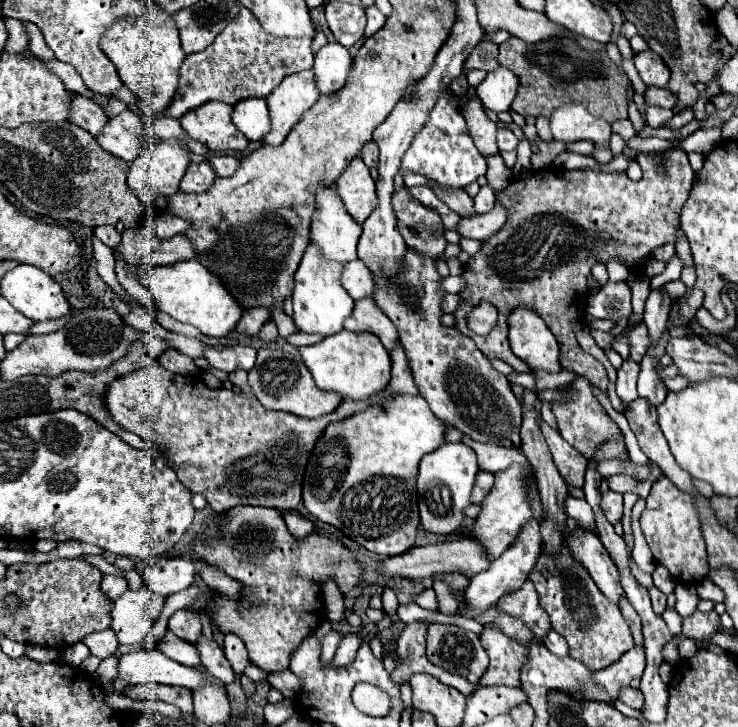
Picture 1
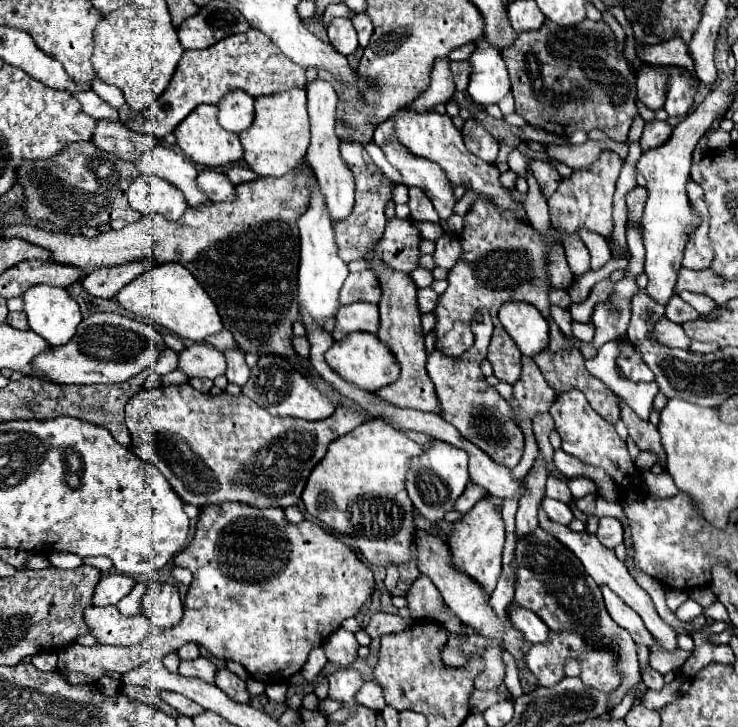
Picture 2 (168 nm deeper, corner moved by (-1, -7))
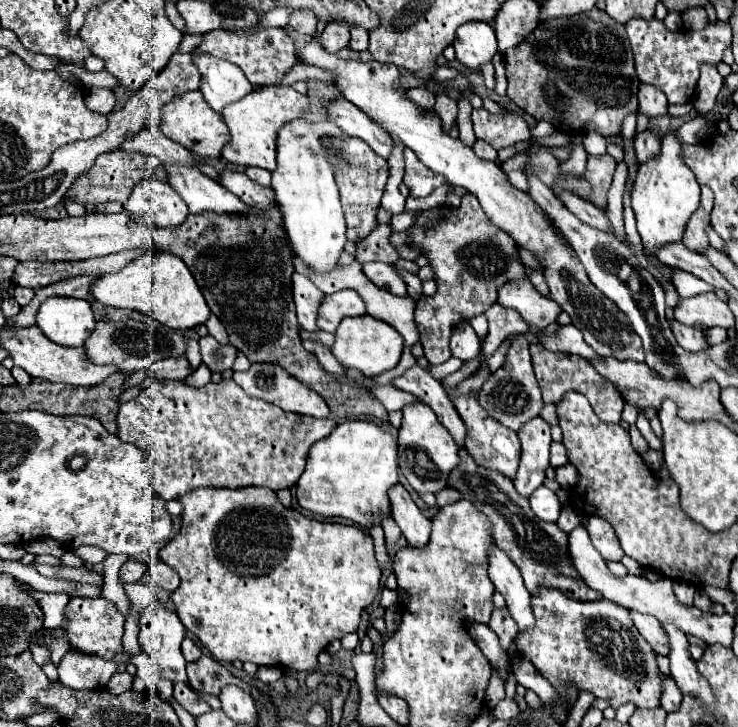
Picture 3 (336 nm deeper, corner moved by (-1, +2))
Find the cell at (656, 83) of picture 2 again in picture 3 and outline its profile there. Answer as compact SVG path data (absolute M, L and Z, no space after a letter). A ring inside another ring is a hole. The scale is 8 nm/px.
M639 85L639 111L649 117L659 117L667 113L667 97L653 85Z

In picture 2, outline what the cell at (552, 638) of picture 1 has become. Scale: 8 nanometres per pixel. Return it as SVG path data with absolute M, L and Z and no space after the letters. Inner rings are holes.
M517 606L517 610L509 610L509 620L525 638L529 638L529 642L539 644L547 640L547 624L541 618L537 618L537 614L533 614L531 610L523 610L523 606Z

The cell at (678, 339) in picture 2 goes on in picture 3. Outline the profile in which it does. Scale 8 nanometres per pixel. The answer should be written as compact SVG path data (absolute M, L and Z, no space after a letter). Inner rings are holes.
M671 319L671 321L669 321L669 327L671 327L675 339L679 341L679 345L681 345L683 349L701 351L701 349L707 347L701 329L689 329L687 325L681 325L677 319Z

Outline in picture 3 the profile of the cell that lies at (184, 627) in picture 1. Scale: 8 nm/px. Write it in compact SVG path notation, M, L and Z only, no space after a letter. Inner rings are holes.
M185 637L185 641L183 641L183 657L187 659L187 661L197 661L199 659L199 655L201 655L201 649L199 649L199 645L191 639L191 637Z

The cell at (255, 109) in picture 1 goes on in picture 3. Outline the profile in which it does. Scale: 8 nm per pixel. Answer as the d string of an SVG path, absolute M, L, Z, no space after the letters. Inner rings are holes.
M195 55L195 61L203 73L201 93L213 111L221 113L227 105L243 99L253 91L253 85L237 65L203 55Z

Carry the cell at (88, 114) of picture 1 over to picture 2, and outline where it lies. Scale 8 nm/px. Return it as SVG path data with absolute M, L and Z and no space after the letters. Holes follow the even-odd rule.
M99 120L93 134L93 144L99 150L115 154L121 160L135 162L141 154L145 154L145 150L151 150L151 146L159 146L161 142L153 136L129 130L121 122Z

